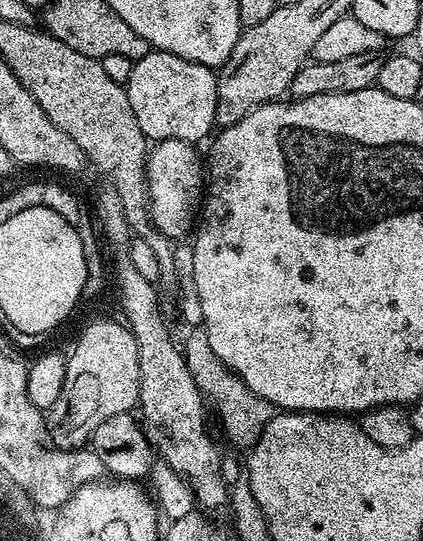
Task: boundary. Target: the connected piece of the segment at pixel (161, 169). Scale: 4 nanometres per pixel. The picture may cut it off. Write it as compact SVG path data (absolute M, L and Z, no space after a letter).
M158 140L148 149L146 186L149 192L149 214L154 227L172 242L184 241L194 231L207 188L203 156L194 145L182 140Z

